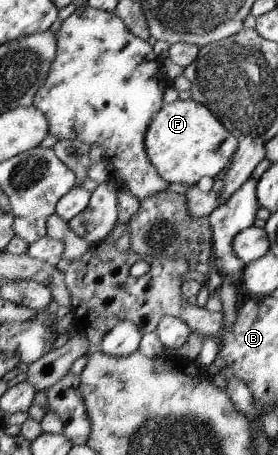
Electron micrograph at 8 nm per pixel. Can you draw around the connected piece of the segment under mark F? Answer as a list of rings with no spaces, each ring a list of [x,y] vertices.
[[[190,99],[164,104],[154,115],[145,134],[144,148],[159,177],[170,183],[197,185],[204,176],[215,178],[227,169],[238,141],[210,112],[208,107]]]

